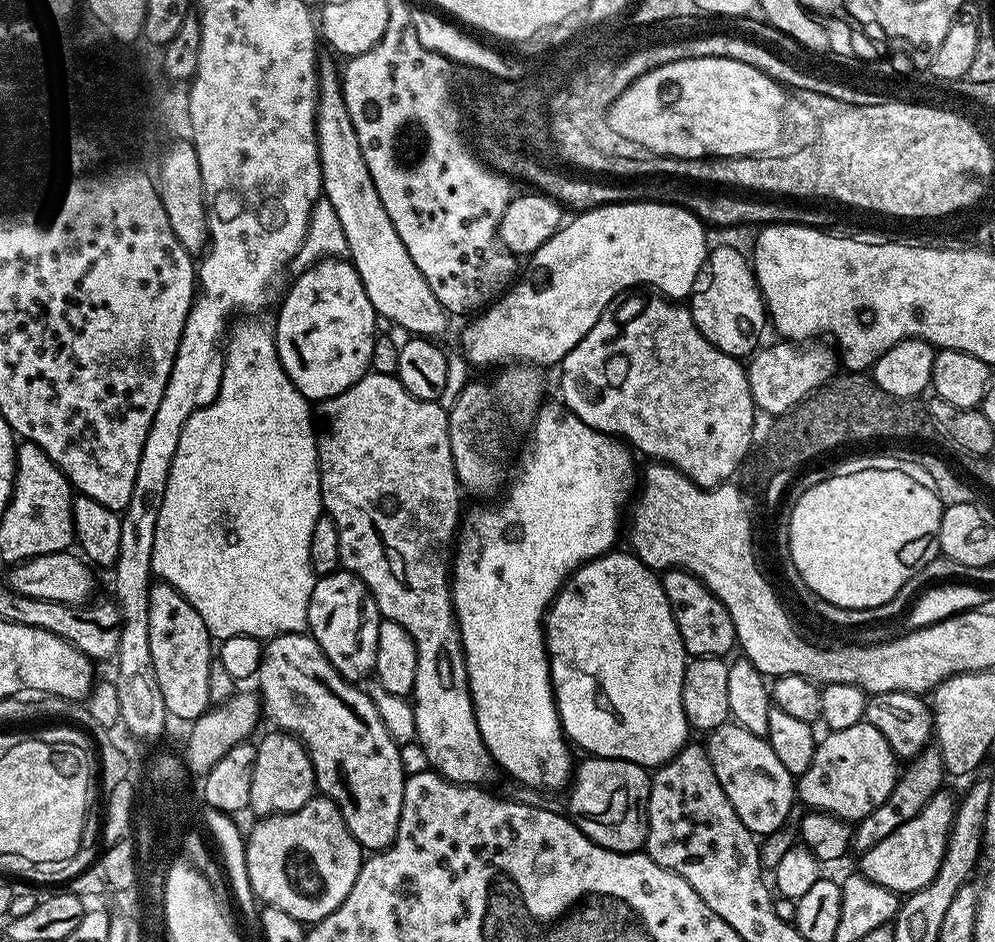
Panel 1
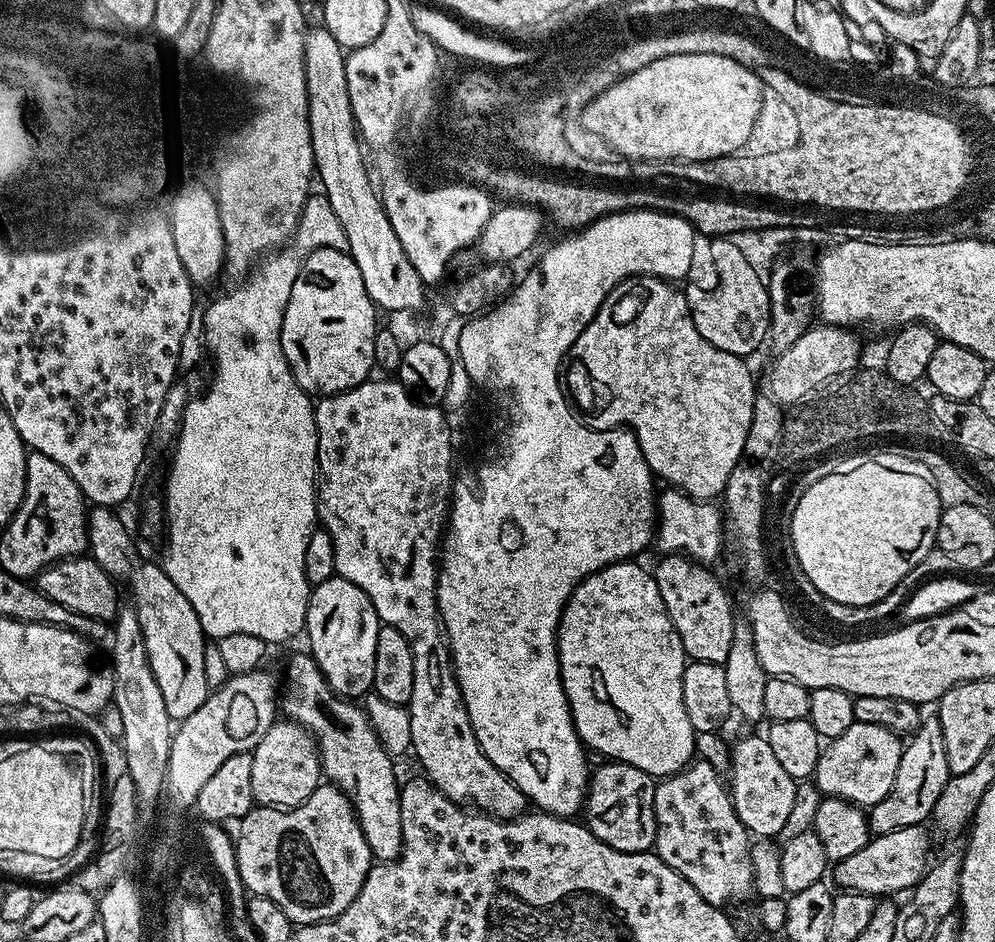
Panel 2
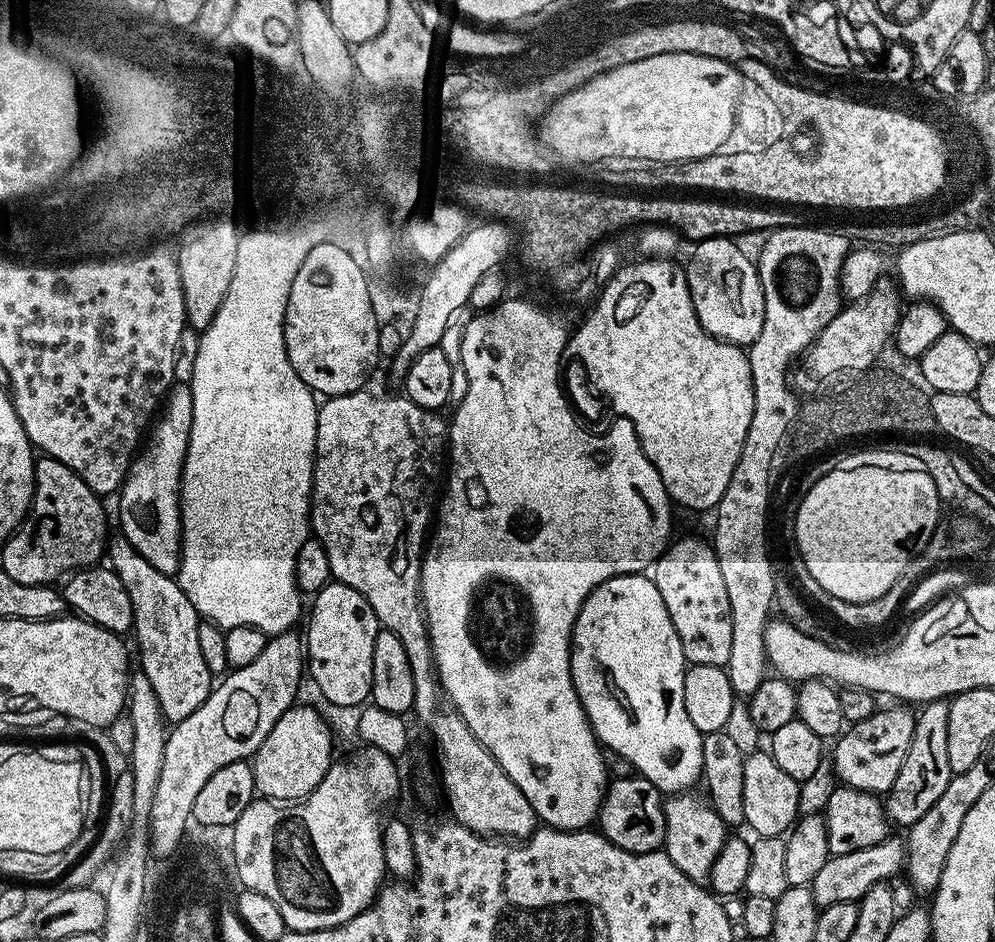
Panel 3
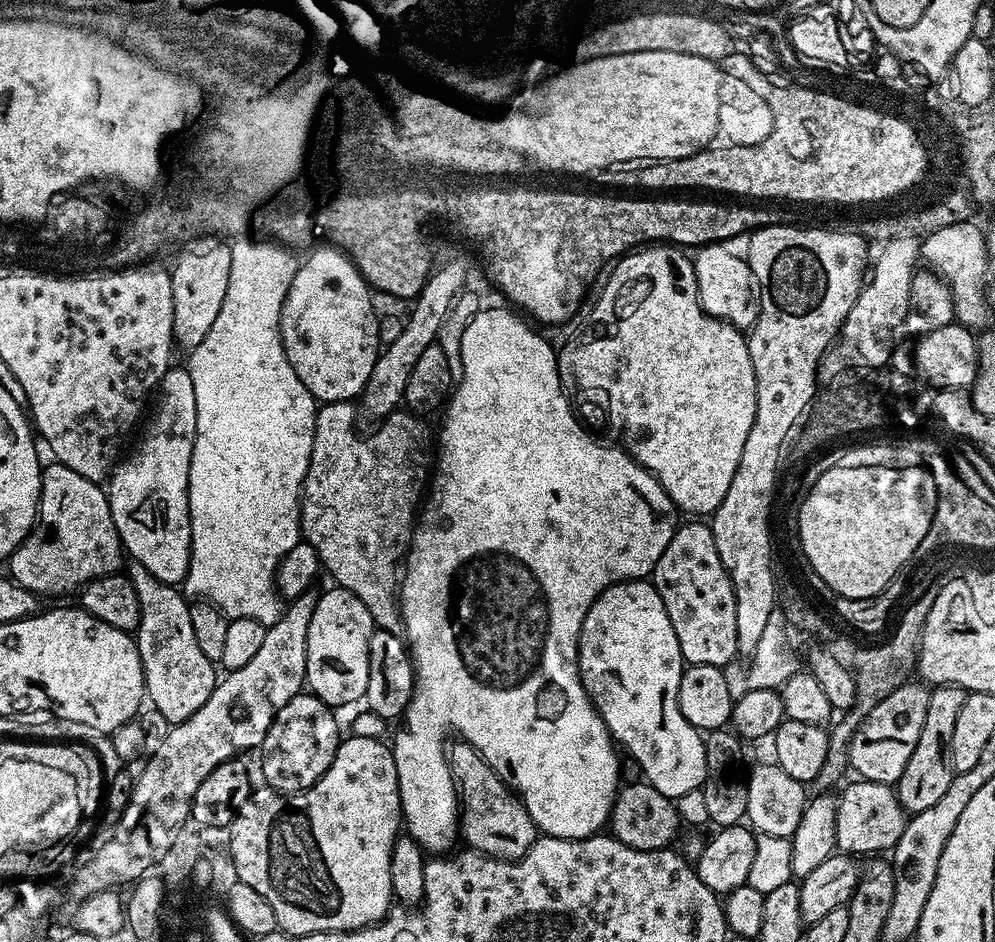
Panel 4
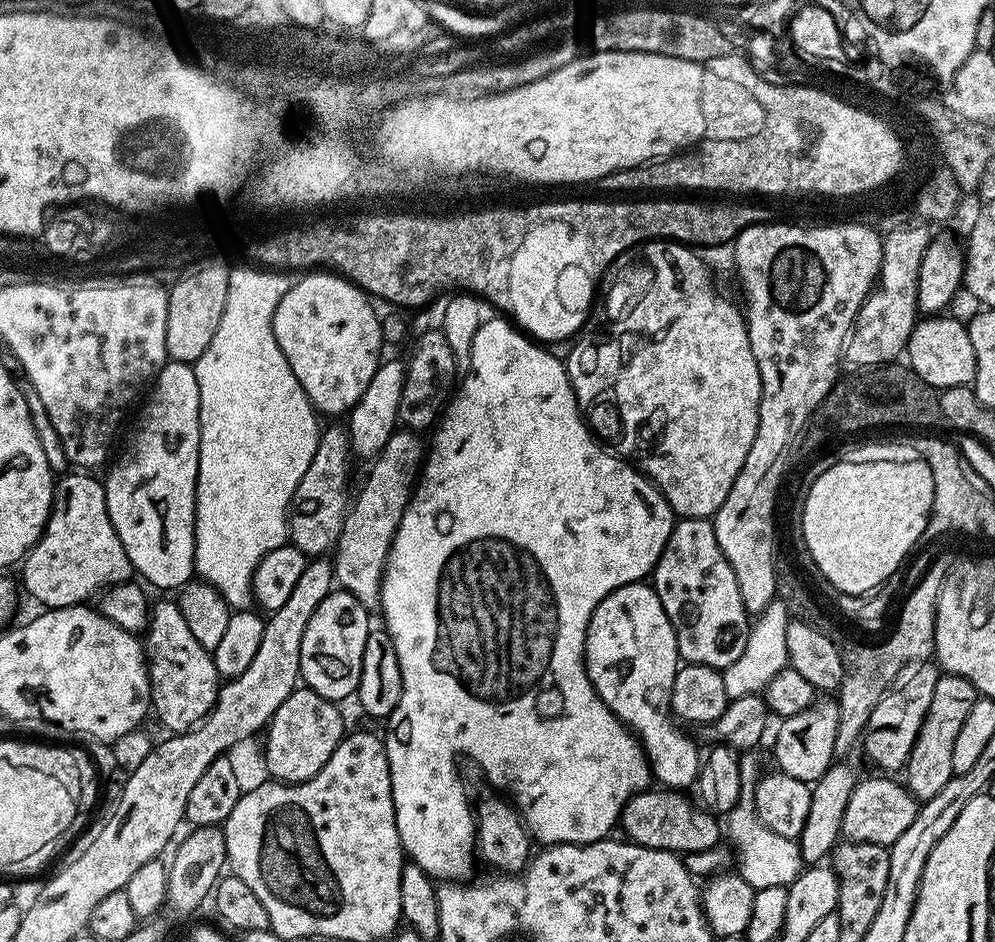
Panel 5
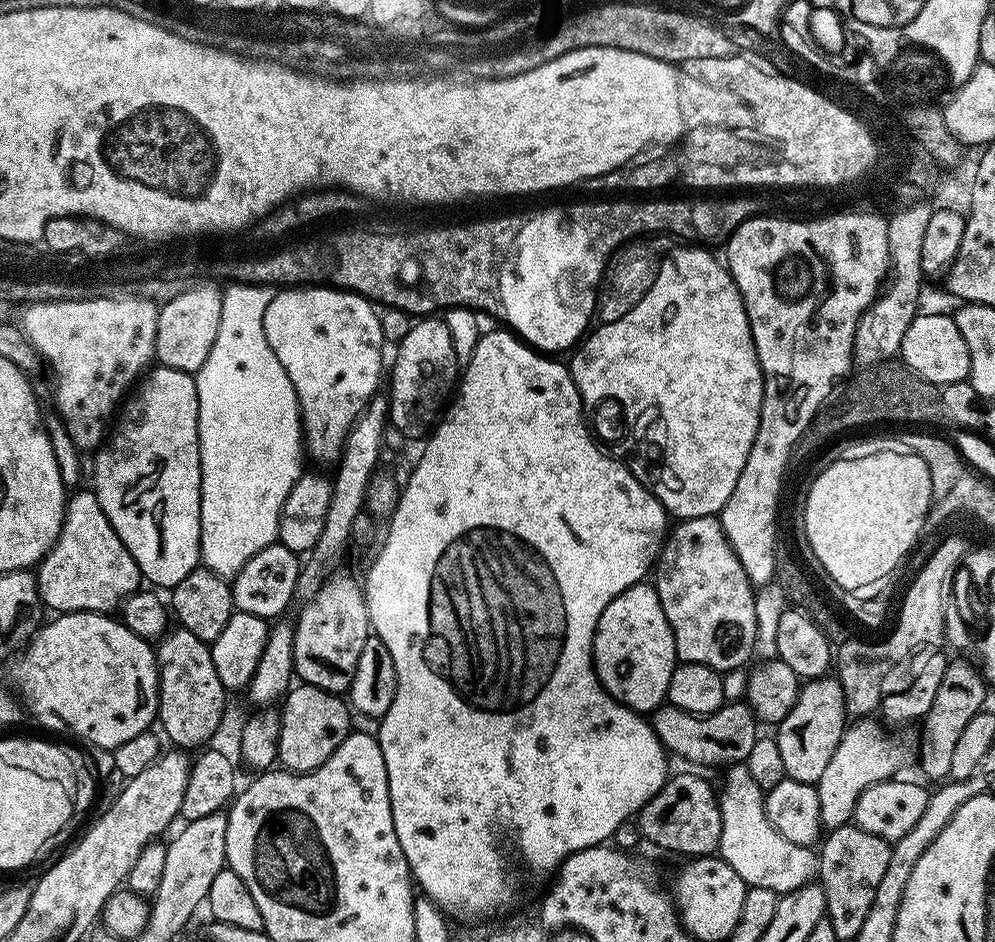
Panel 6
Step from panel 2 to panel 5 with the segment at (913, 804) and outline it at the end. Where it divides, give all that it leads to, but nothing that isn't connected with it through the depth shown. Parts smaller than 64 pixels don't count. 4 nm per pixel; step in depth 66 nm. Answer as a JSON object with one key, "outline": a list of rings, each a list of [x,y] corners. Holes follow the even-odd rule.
{"outline":[[[947,674],[938,678],[934,686],[934,699],[930,701],[930,710],[926,710],[906,765],[906,787],[917,800],[923,802],[934,798],[934,794],[938,794],[938,790],[942,790],[942,786],[950,782],[954,775],[954,742],[962,730],[962,722],[966,722],[966,714],[970,714],[970,706],[974,706],[977,699],[976,687],[966,678]]]}

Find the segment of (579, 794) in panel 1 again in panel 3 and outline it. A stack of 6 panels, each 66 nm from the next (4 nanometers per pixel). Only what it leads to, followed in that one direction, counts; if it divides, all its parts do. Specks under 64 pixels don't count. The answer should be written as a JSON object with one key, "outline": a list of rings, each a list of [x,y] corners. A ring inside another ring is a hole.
{"outline":[[[639,774],[624,776],[607,785],[600,801],[598,828],[614,846],[627,852],[654,852],[663,845],[666,834],[661,793]]]}

